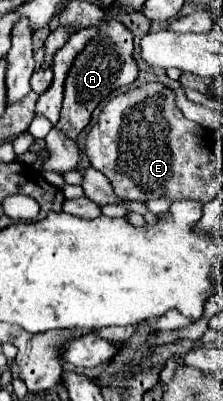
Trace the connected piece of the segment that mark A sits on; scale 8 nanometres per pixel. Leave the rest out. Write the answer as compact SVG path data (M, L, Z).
M111 21L107 27L103 27L99 37L93 39L89 47L85 47L85 51L81 51L81 55L75 59L65 79L65 99L63 99L61 119L57 121L55 127L63 131L71 141L77 141L77 137L89 125L97 105L111 91L133 83L137 73L139 73L137 63L133 63L133 35L121 23Z

